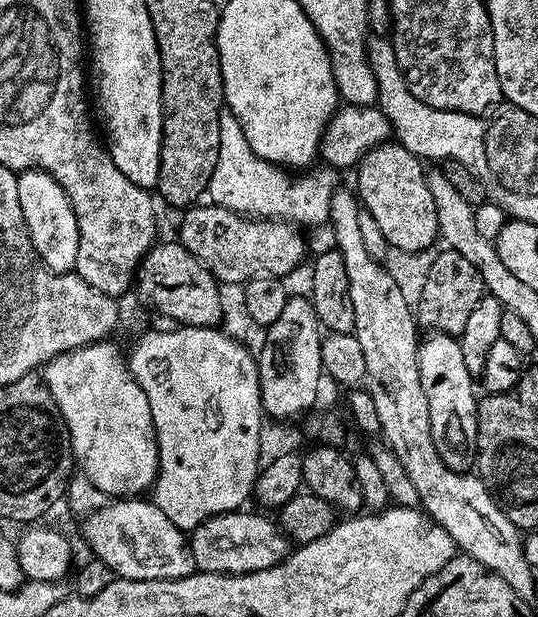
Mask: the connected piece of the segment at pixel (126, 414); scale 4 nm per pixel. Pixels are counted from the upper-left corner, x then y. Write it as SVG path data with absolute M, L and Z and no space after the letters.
M113 341L94 342L83 349L74 350L71 354L61 354L49 363L44 370L44 381L58 400L58 407L71 435L86 434L90 430L90 422L94 422L94 431L90 434L90 443L86 450L92 457L86 462L85 477L94 489L103 496L113 496L115 499L142 496L155 485L158 469L158 439L154 436L154 421L152 408L148 408L148 396L144 396L144 388L133 380L118 382L114 386L98 385L100 378L108 374L108 368L115 366L118 360L118 350Z

